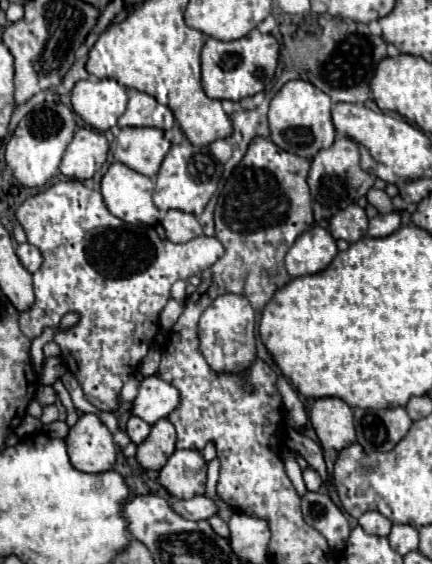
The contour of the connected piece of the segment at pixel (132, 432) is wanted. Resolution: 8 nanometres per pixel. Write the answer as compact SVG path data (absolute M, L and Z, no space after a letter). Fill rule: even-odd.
M132 416L130 420L128 420L128 426L126 426L126 432L128 432L128 436L130 436L130 440L134 442L134 444L140 444L142 440L146 440L146 436L150 434L150 424L146 424L142 418L138 418L138 416Z

